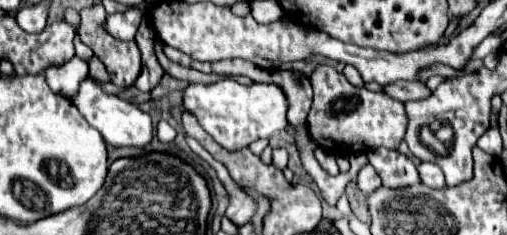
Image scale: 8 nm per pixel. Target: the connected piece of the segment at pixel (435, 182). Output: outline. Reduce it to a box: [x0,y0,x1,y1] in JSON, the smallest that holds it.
[418,162,446,190]

